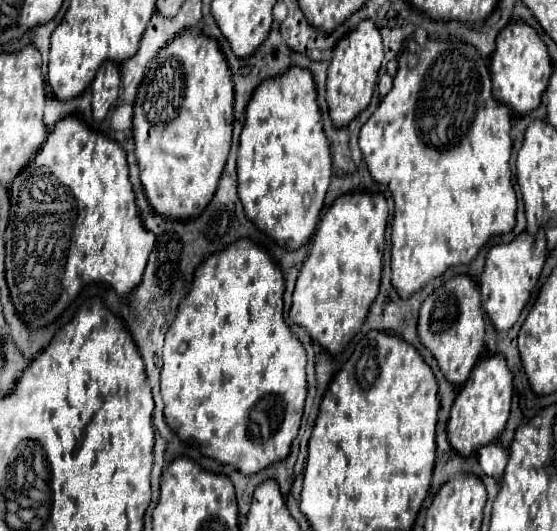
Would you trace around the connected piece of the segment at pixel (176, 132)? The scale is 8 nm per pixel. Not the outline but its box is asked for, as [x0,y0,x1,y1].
[133,32,233,218]

